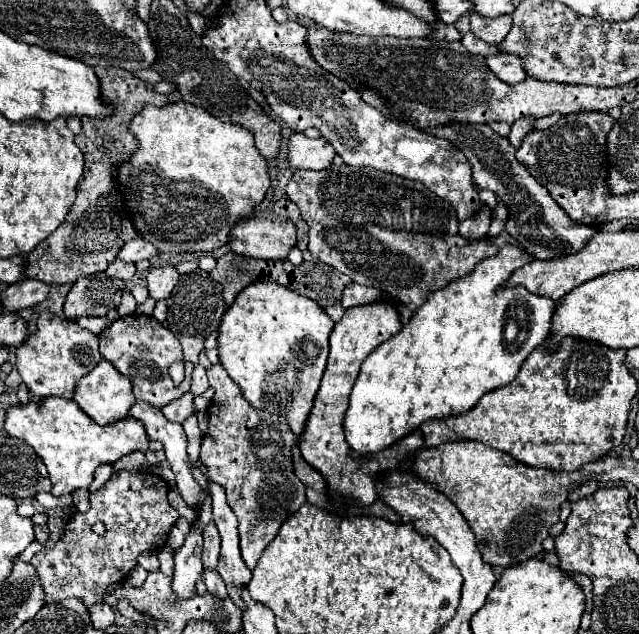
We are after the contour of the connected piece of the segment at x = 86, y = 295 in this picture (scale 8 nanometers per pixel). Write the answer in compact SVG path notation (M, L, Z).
M104 273L80 277L68 291L64 315L68 319L84 315L108 315L112 309L118 309L124 289L126 281L110 279Z

